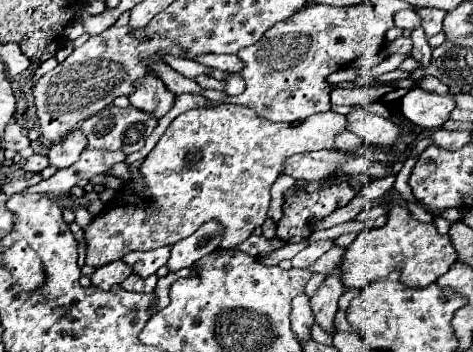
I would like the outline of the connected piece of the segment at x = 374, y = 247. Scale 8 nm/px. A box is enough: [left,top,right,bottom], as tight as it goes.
[343,206,457,288]

